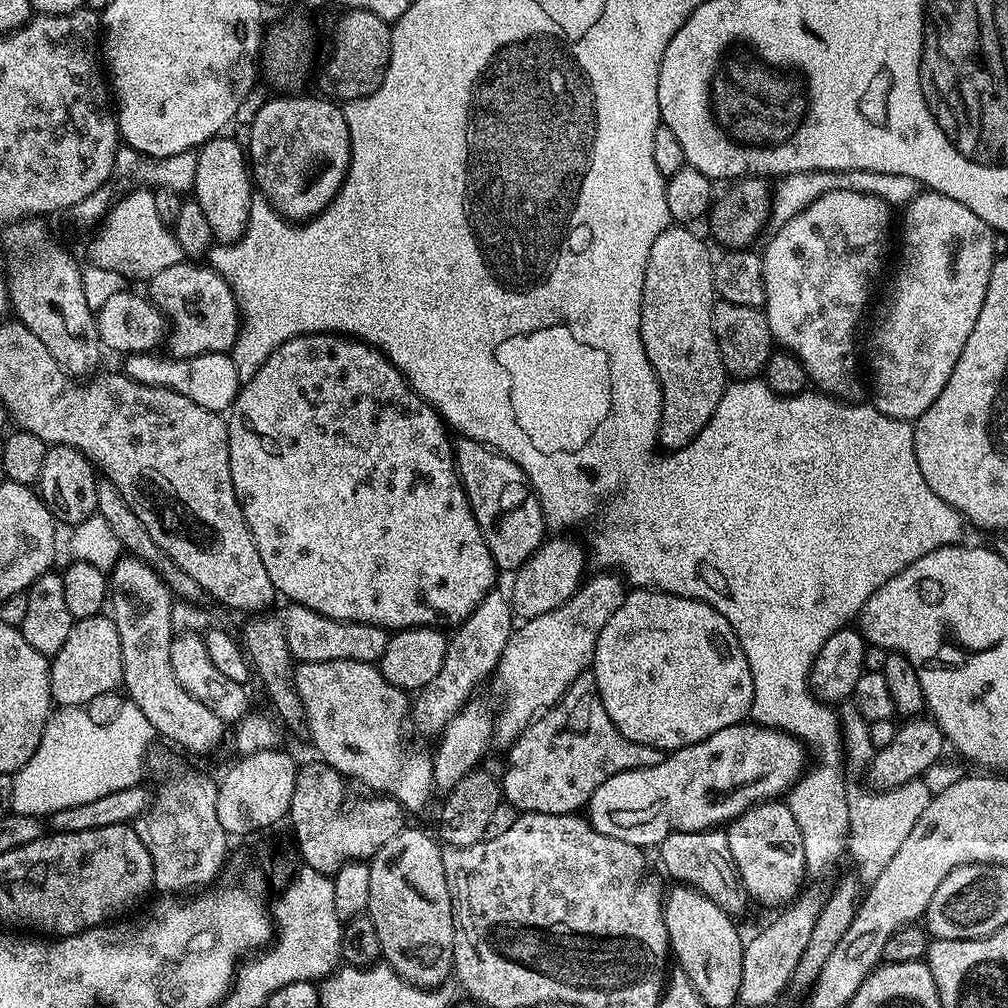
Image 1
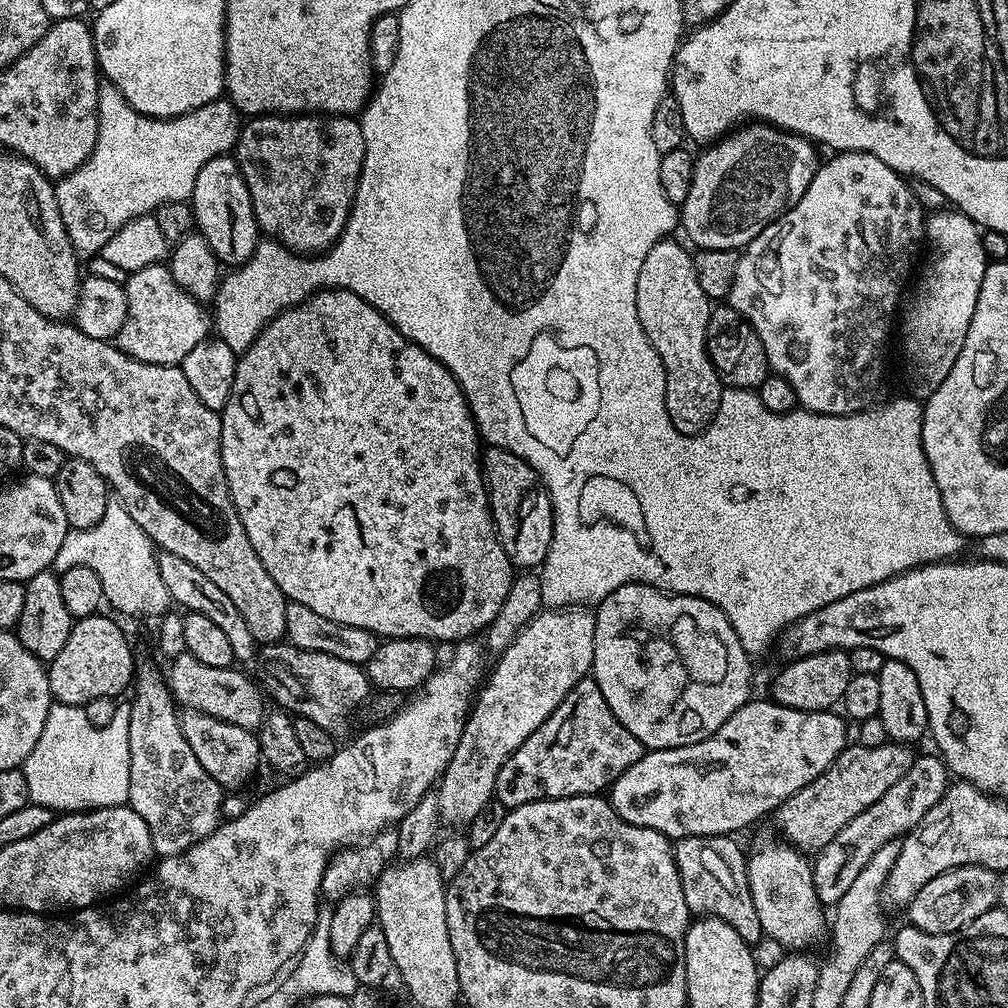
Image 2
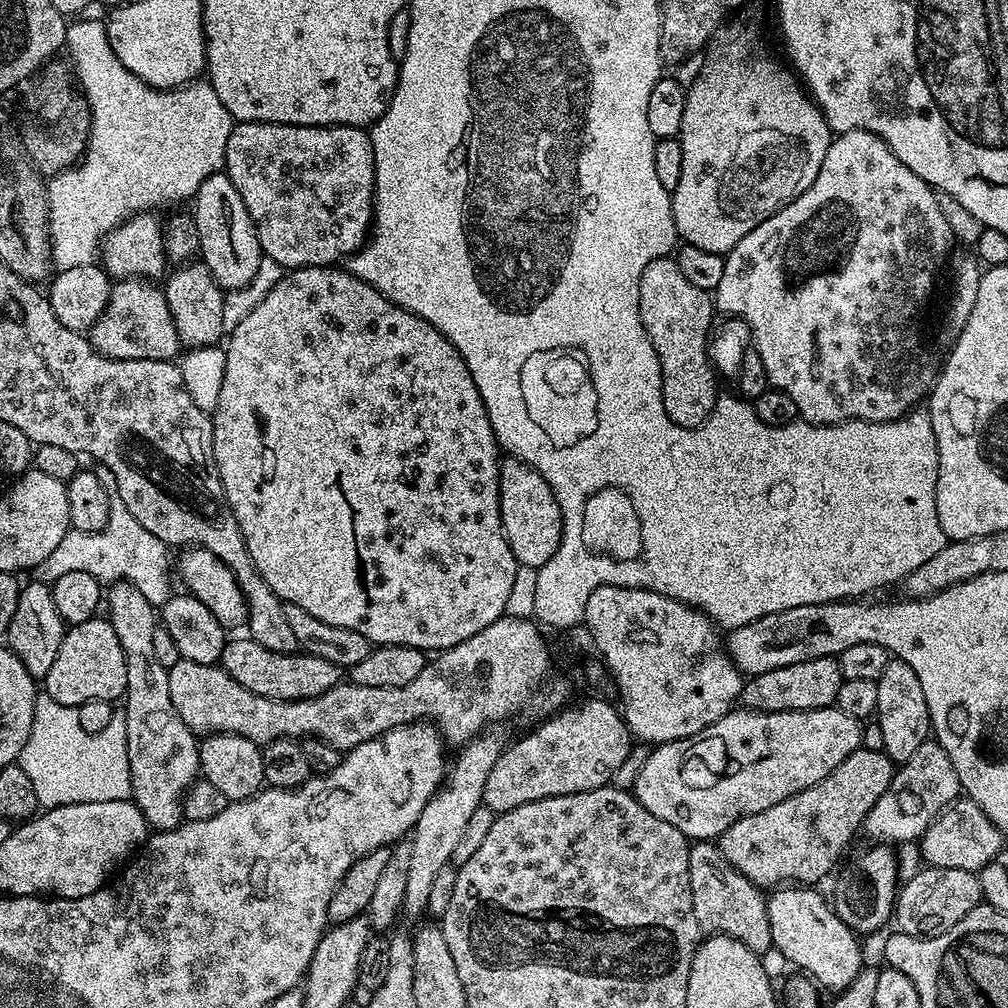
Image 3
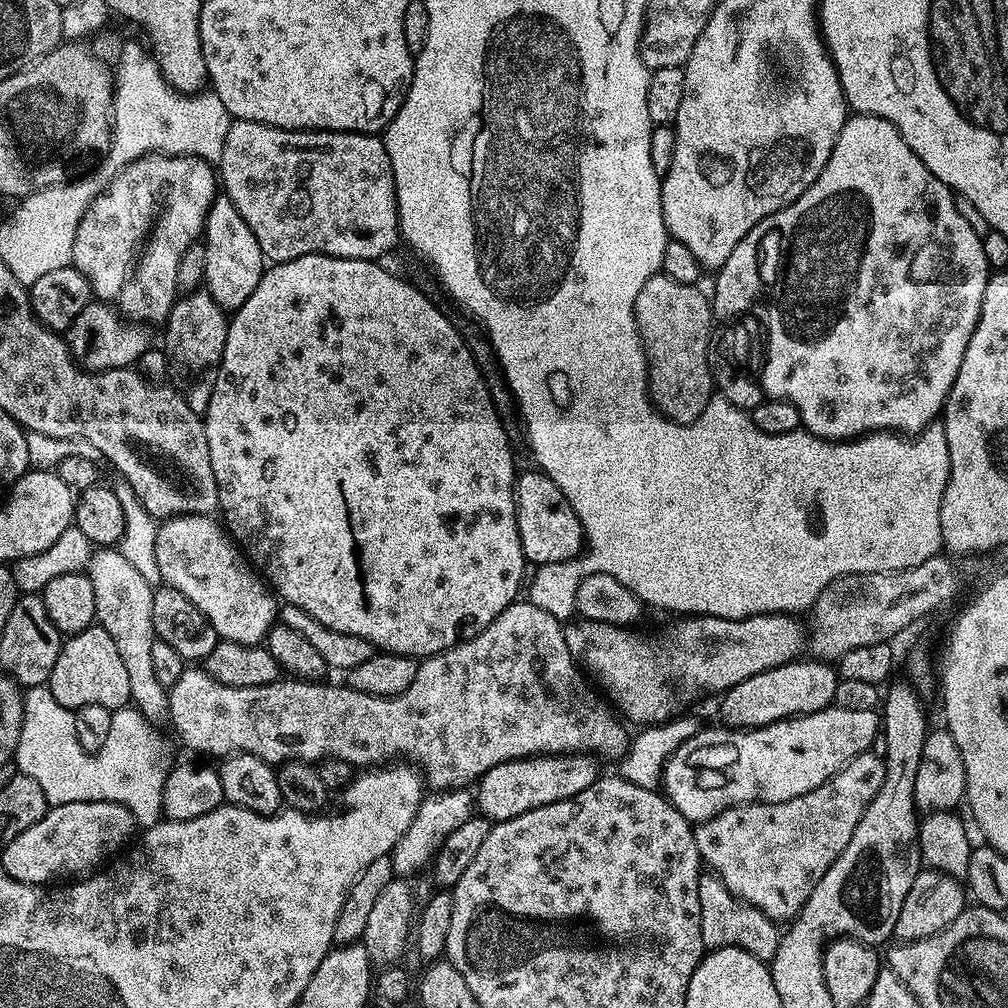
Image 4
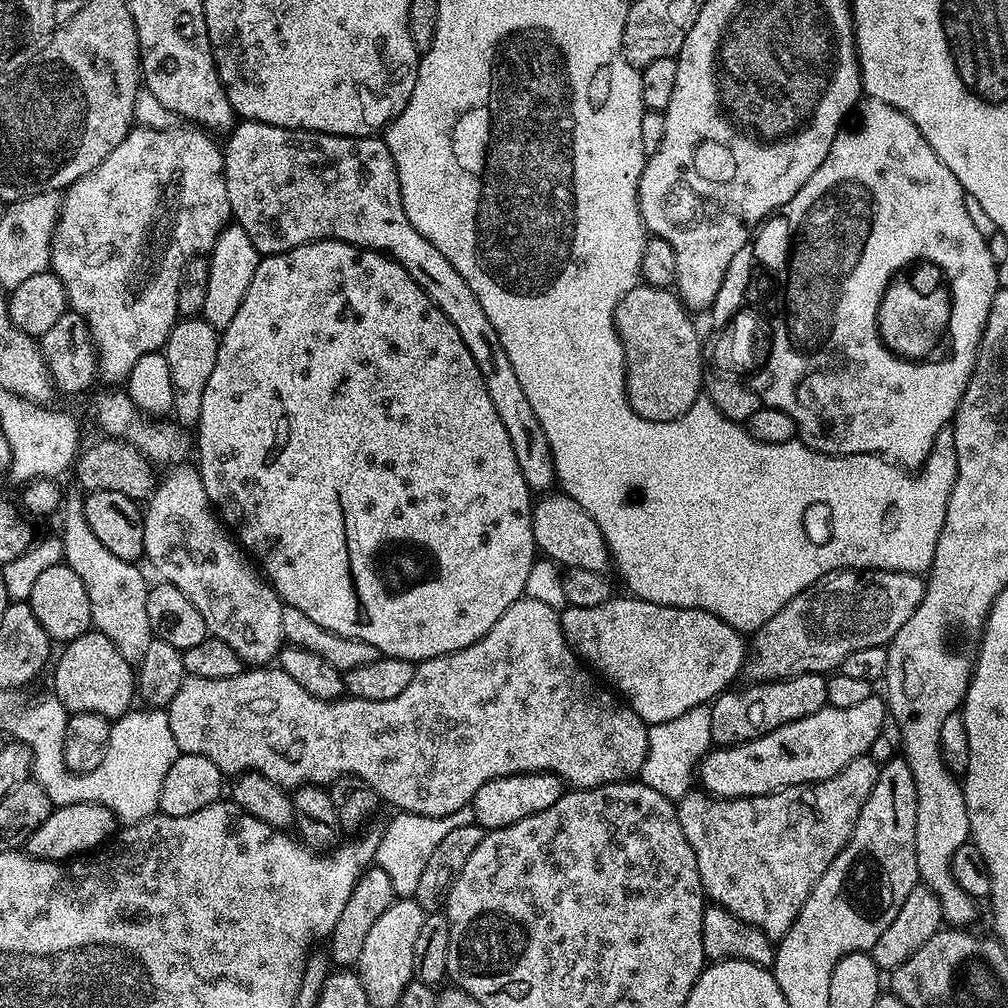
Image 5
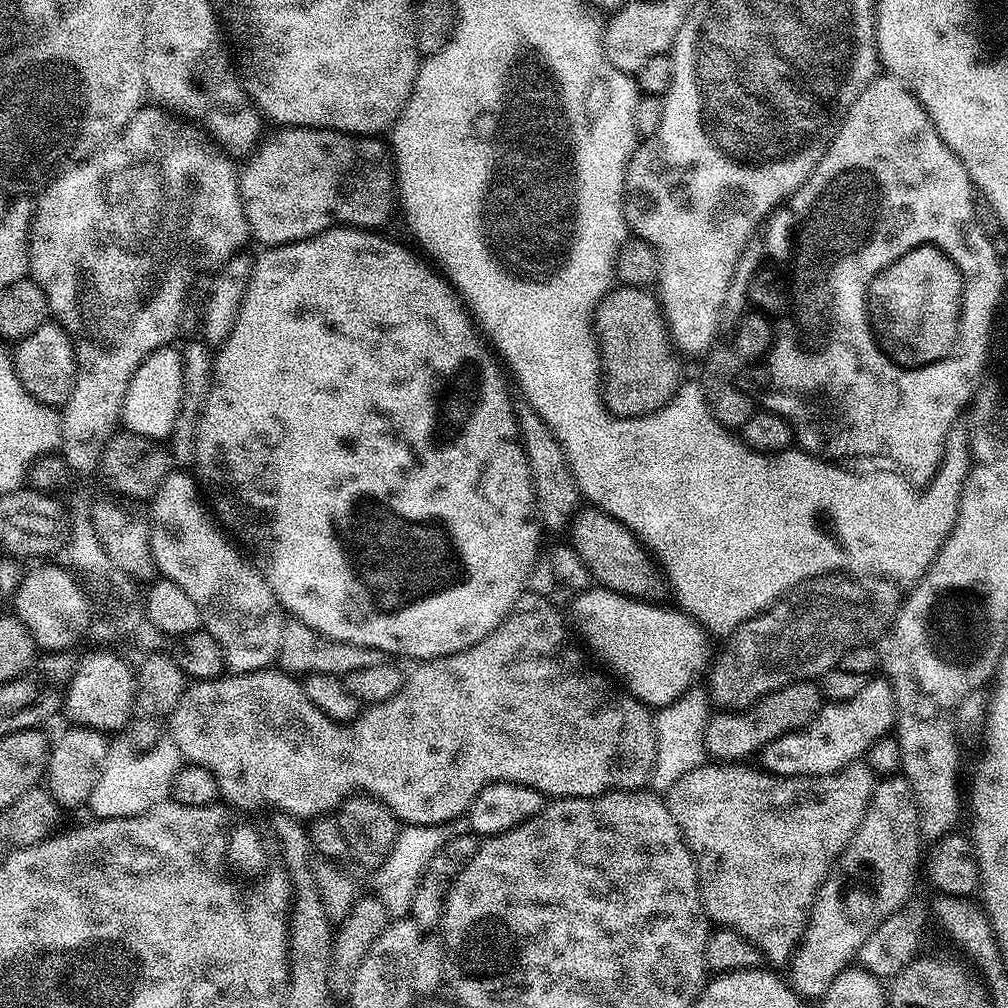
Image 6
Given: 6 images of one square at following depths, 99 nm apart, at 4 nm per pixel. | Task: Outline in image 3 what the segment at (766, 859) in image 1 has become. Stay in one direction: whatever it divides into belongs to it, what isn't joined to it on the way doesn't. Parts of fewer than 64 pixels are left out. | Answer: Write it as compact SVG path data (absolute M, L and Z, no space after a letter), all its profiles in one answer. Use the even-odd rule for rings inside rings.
M780 886L767 897L772 945L800 967L821 989L838 993L850 986L864 967L859 940L838 918L831 903L812 886Z

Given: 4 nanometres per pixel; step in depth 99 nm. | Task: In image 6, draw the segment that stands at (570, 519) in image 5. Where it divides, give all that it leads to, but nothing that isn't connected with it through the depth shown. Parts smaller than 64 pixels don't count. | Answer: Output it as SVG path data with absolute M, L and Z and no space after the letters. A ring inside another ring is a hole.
M584 506L572 517L571 548L588 567L588 575L597 585L621 592L624 596L651 597L651 592L662 584L658 565L647 548L622 522L601 512L599 508Z

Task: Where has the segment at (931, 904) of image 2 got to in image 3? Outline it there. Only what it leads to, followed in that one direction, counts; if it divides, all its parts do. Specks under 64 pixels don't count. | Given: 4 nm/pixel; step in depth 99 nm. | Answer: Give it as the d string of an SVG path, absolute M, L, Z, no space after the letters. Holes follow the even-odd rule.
M921 867L913 871L908 881L903 881L896 897L894 924L899 931L911 936L937 936L950 926L958 926L970 910L982 903L980 878L977 873L967 872L961 868Z

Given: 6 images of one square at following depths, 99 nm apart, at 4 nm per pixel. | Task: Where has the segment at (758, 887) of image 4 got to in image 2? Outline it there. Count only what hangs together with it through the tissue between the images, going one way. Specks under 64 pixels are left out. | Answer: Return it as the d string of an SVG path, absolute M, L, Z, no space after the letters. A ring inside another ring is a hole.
M852 742L842 749L838 758L821 774L810 782L810 786L802 786L798 794L786 798L774 813L776 828L781 837L792 847L805 854L815 854L846 826L853 818L858 818L862 810L874 806L906 770L916 761L917 753L907 744L889 742L882 746L862 746Z

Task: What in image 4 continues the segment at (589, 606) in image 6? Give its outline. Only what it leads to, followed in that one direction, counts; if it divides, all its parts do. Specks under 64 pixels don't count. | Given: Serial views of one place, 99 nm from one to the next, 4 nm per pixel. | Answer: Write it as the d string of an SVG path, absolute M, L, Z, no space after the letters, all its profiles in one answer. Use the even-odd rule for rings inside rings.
M767 612L766 614L758 614L750 618L738 618L737 620L731 620L730 618L714 618L713 616L685 615L683 618L676 618L673 620L676 621L665 630L664 634L656 637L654 640L643 640L638 633L632 632L636 630L628 626L607 624L606 622L594 622L593 620L585 620L583 618L569 623L564 629L566 650L570 650L570 654L576 659L576 663L580 665L581 669L583 669L593 681L595 681L594 679L597 680L595 683L603 689L607 699L618 709L619 715L623 717L625 721L633 720L634 723L638 724L637 726L659 725L664 723L664 721L671 720L674 716L674 711L672 711L672 691L674 691L675 688L680 692L716 692L715 694L723 694L738 682L746 682L746 678L754 678L754 674L762 674L762 670L770 670L774 666L782 666L783 664L790 663L791 660L797 659L797 657L803 653L800 651L805 651L806 648L805 625L803 628L803 626L796 621L799 619L792 614Z

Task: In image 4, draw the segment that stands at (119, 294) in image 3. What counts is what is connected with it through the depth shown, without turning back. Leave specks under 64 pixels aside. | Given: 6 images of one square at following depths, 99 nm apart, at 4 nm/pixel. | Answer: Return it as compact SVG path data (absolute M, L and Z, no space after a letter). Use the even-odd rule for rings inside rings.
M90 302L68 327L66 339L72 359L81 368L90 372L105 372L111 368L131 368L139 362L154 344L148 332L151 331L145 325L125 320L111 304Z

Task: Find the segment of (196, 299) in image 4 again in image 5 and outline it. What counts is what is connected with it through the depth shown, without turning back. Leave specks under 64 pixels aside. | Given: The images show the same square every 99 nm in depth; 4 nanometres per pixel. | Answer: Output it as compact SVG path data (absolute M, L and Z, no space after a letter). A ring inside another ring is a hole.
M200 316L177 319L170 330L168 341L164 343L162 353L170 370L173 382L173 404L171 411L176 414L175 423L180 426L195 426L202 414L202 390L210 382L210 374L218 362L218 346L221 333L210 322Z

